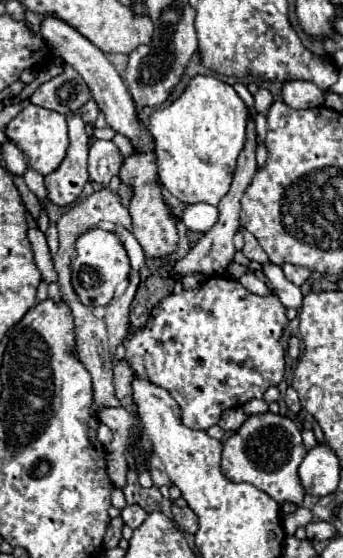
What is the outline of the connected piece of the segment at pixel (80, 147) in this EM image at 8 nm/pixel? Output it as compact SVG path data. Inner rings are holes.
M66 116L70 130L70 146L64 162L44 178L44 186L48 190L48 200L56 206L72 204L84 184L90 180L86 172L88 158L88 134L84 130L84 120L78 116Z

